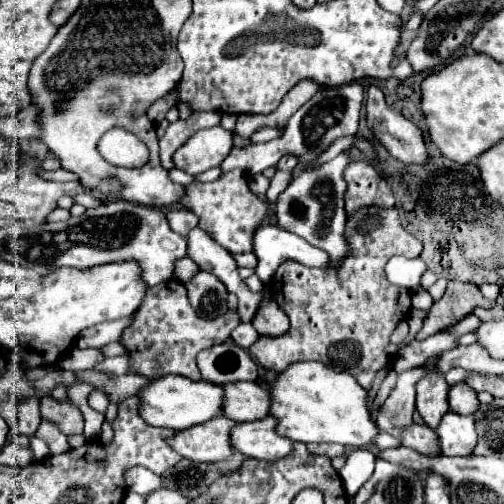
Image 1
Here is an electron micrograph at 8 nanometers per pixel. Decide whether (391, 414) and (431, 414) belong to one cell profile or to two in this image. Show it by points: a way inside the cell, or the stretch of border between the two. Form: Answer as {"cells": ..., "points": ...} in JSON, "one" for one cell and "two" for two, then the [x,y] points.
{"cells":"two","points":[[415,409],[416,386],[423,377],[427,376],[427,373],[430,371],[430,368]]}

